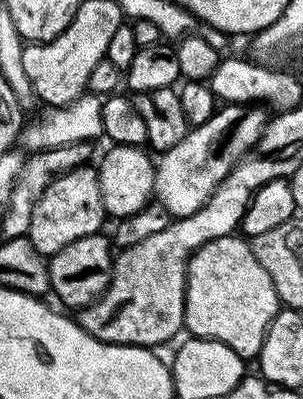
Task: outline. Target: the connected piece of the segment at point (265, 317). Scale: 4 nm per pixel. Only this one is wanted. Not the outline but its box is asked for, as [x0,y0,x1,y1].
[184,235,278,359]

